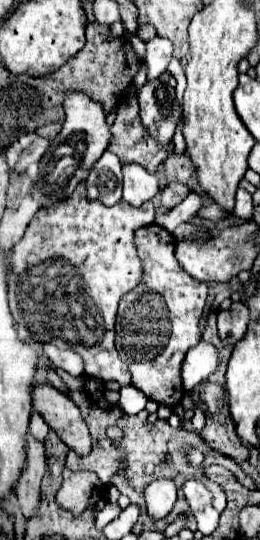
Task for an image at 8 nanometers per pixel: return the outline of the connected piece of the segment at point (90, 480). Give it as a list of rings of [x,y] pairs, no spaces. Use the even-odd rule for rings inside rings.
[[[68,468],[62,471],[62,485],[56,493],[56,503],[72,511],[74,515],[82,513],[86,507],[96,505],[106,495],[106,487],[94,473],[86,471],[73,472]]]

